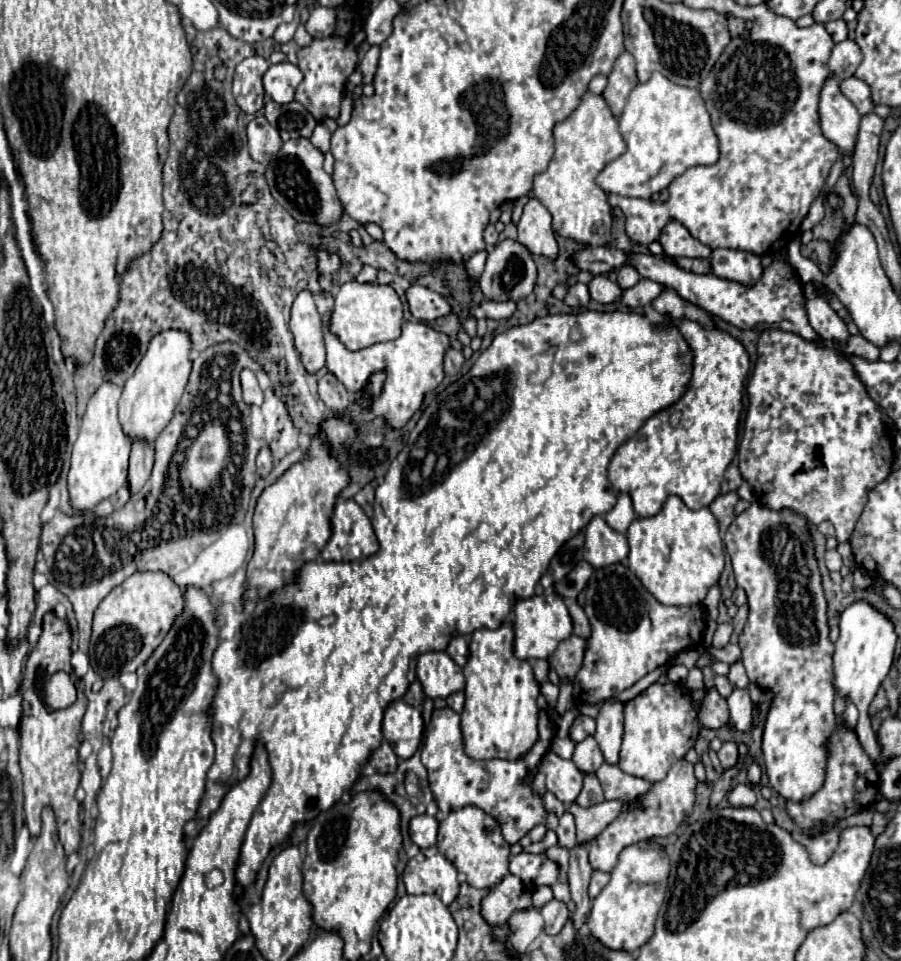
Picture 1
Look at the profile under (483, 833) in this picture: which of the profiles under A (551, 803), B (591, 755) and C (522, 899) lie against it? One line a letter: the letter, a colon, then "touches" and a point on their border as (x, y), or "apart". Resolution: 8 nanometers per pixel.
A: apart
B: apart
C: touches (499, 881)

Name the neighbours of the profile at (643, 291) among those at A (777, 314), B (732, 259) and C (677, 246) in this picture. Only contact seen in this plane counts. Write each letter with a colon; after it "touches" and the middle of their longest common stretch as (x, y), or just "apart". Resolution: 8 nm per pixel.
A: touches (654, 280)
B: apart
C: apart

